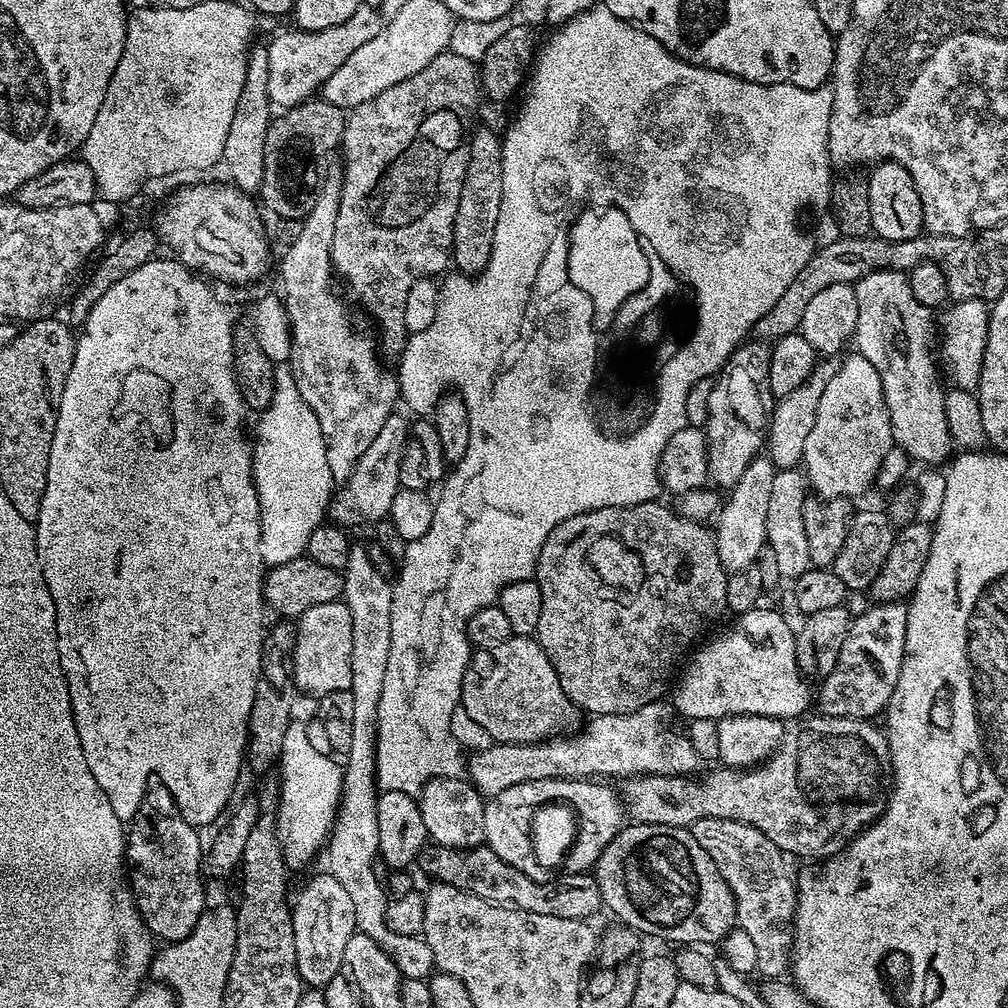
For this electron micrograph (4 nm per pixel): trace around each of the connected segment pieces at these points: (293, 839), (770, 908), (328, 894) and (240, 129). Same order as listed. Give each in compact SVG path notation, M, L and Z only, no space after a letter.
M293 718L282 738L282 750L278 757L280 781L280 807L278 820L282 825L282 847L285 861L292 862L295 856L312 856L321 851L340 806L344 785L344 770L339 759L321 754L310 743L303 719Z
M702 818L692 824L690 831L698 846L710 854L734 894L736 923L750 934L758 953L756 972L764 978L783 977L794 956L798 876L795 871L792 873L793 861L766 834L740 820Z
M321 874L301 890L300 897L297 900L295 897L291 909L298 974L307 987L323 989L342 972L342 953L346 951L346 942L350 942L358 930L354 906L338 878Z
M256 46L249 51L246 66L246 82L242 82L242 95L234 109L234 118L230 122L230 131L226 134L223 151L223 167L228 170L229 181L243 192L254 194L259 191L262 178L265 176L266 130L274 119L274 105L267 91L270 78L268 50Z

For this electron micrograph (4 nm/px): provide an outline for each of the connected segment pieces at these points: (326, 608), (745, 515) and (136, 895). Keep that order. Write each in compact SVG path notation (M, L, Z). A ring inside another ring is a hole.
M340 600L322 602L322 606L310 606L295 621L296 638L292 642L290 667L297 689L311 698L349 690L350 652L354 650L354 622L350 622L350 610Z
M767 454L755 456L750 466L742 470L742 478L738 478L738 482L727 493L728 500L726 496L718 509L718 515L714 520L718 558L725 572L729 574L753 567L757 563L760 551L768 543L767 511L777 471L771 456Z
M153 782L148 785L148 789L144 791L144 797L140 803L140 808L136 812L135 818L130 821L126 828L126 880L130 885L132 899L135 903L137 912L140 913L140 919L144 921L144 927L152 933L153 937L160 942L171 942L186 938L198 918L206 909L206 902L204 902L204 884L200 881L200 872L202 876L202 840L200 844L200 836L193 825L186 822L186 818L182 818L182 814L178 810L178 806L174 802L174 798L170 794L170 790L166 790L166 786L159 782Z

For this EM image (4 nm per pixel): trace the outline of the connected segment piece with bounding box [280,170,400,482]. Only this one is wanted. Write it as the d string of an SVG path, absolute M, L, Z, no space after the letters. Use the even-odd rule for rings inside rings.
M332 170L324 177L324 184L318 194L318 202L314 202L314 210L302 220L302 234L298 234L298 242L283 249L280 260L280 280L284 283L282 303L288 312L289 325L292 327L292 355L290 364L292 377L296 380L298 394L314 410L314 418L318 418L318 426L322 426L322 438L326 442L326 462L330 462L330 474L333 481L343 482L354 474L354 466L366 454L370 442L378 435L378 430L395 413L400 400L400 381L395 371L387 372L376 357L378 344L356 328L348 308L336 297L332 289L334 269L332 266L332 243L334 242L334 222L338 222L338 202L340 201L339 171Z

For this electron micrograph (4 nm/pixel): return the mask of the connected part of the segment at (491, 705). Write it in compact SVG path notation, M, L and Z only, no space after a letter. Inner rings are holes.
M511 636L506 642L502 642L502 646L481 648L473 651L472 659L468 662L466 674L462 678L460 707L466 710L466 714L470 714L470 718L474 718L474 722L479 722L490 733L492 741L497 744L538 744L541 740L551 740L561 735L565 730L571 729L573 727L571 724L575 722L576 716L578 717L578 709L566 694L566 690L562 690L562 682L558 682L558 674L550 662L550 658L546 658L546 650L542 650L539 642L530 636Z

